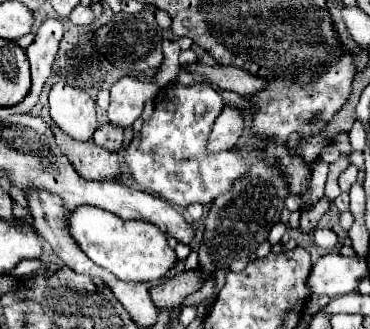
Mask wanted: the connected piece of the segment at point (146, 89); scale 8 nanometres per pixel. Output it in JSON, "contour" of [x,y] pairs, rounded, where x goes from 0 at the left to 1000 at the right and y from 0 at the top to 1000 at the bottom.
{"contour":[[[332,231],[300,267],[300,322],[289,334],[295,371],[316,383],[354,383],[386,340],[403,298],[419,298],[430,261],[414,249],[386,249],[370,231]]]}

